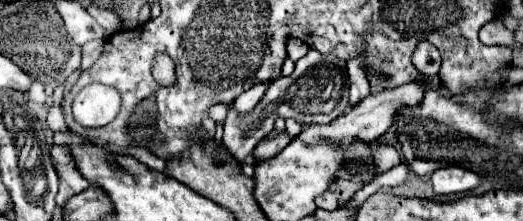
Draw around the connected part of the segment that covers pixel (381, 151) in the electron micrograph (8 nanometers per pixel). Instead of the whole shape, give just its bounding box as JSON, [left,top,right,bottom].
[373,144,401,172]

